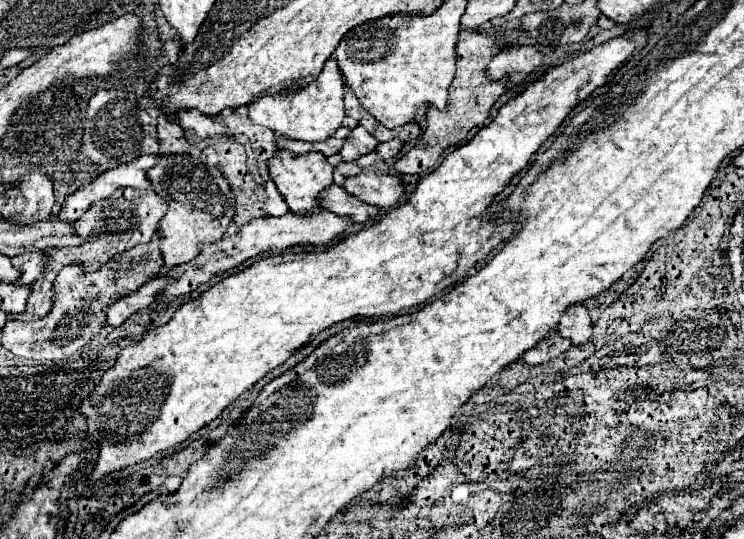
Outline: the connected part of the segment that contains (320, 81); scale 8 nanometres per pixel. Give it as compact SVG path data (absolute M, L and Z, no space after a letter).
M330 57L324 63L322 73L308 83L306 87L292 89L286 93L276 93L268 97L260 97L258 101L246 105L248 117L252 123L274 129L282 137L288 139L300 139L300 141L324 141L330 137L344 119L344 101L342 101L342 71L338 71L338 65L334 63L334 57Z

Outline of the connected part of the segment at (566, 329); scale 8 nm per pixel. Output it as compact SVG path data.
M574 305L566 311L558 323L558 333L572 341L572 345L582 345L592 337L592 319L584 305Z

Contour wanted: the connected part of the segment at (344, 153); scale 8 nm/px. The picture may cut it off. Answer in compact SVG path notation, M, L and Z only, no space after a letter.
M356 127L356 129L352 129L352 133L346 139L338 157L340 157L340 161L356 161L360 155L370 153L376 145L378 145L378 141L364 127Z

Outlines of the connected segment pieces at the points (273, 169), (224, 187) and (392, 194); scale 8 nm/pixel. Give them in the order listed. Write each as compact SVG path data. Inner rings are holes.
M276 151L274 157L268 161L268 169L270 169L270 177L276 183L280 195L284 197L284 201L288 203L290 211L294 211L294 215L310 215L310 211L318 211L318 195L330 187L332 183L332 165L328 165L326 157L310 151L304 155L296 155L290 151Z
M162 111L158 115L158 139L164 139L160 141L160 153L170 157L160 157L160 163L148 171L148 177L154 191L168 201L168 213L160 219L160 233L164 235L160 249L164 263L168 267L176 267L194 259L200 253L202 243L214 243L226 235L236 213L236 201L222 173L216 167L206 165L202 151L196 151L192 145L188 145L176 121L172 121ZM168 167L182 171L172 173Z
M364 171L360 175L348 177L344 183L344 189L362 199L364 203L378 205L382 209L390 209L400 203L404 191L404 183L398 175L390 173L376 173L376 171Z

